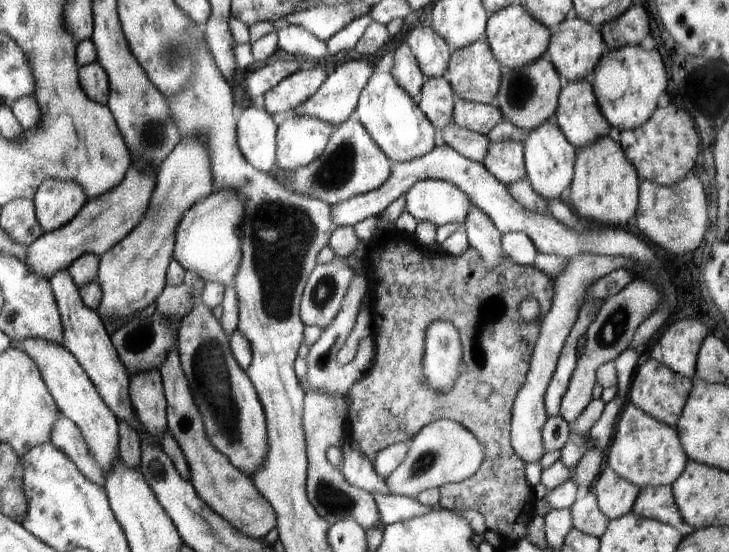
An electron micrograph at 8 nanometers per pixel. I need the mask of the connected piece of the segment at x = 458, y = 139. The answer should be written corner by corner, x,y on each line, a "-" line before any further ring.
454,122
439,132
437,137
440,142
453,148
464,158
479,163
484,162
484,158
488,154
488,146
491,143
486,135
467,128
460,128

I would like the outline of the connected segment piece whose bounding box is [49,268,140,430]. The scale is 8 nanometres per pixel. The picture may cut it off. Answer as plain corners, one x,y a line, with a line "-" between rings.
66,268
63,271
56,272
49,278
56,306
60,312
62,326
64,326
64,348
69,349
79,360
79,364
87,371
87,375
95,383
99,394
103,400
112,408
118,420
126,421
126,424
132,424
136,429
138,420
130,404
128,396
129,375
122,362
116,354
116,348
112,346
109,334
106,332
104,321
100,318
97,310
88,308
82,302
79,287
74,284

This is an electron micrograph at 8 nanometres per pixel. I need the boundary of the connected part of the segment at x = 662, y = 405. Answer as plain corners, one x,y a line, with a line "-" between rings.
651,358
637,367
629,388
627,402
650,414
652,418
656,418
656,420
660,420
676,429
676,424
692,387
692,380
688,380
684,376
678,376
676,372
672,372
664,364
660,364
658,360

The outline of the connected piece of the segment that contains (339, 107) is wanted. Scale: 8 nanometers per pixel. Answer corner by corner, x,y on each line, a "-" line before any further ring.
350,60
336,67
334,72
324,79
324,84
318,88
318,92
312,98
308,98
303,105
295,108
295,112
306,114
306,116
316,116
334,127
340,126
355,111
360,94
364,86
368,84
370,76
376,72
376,66
377,63
366,62
366,60

